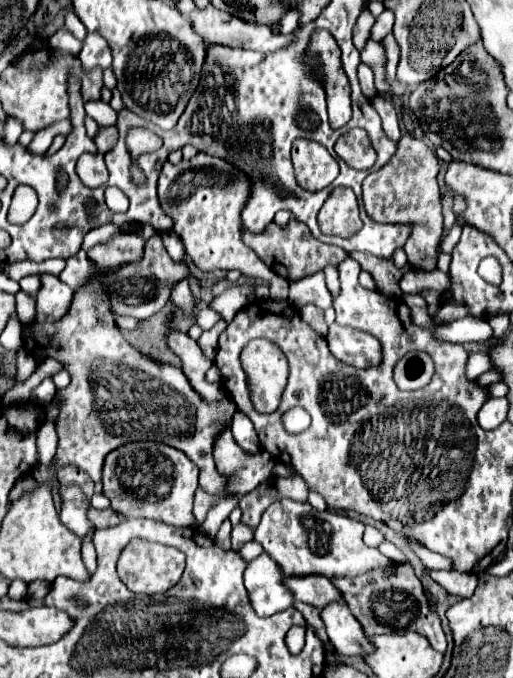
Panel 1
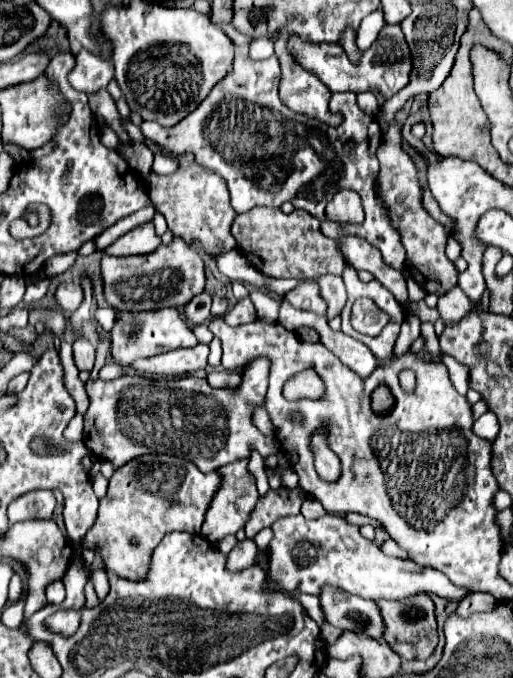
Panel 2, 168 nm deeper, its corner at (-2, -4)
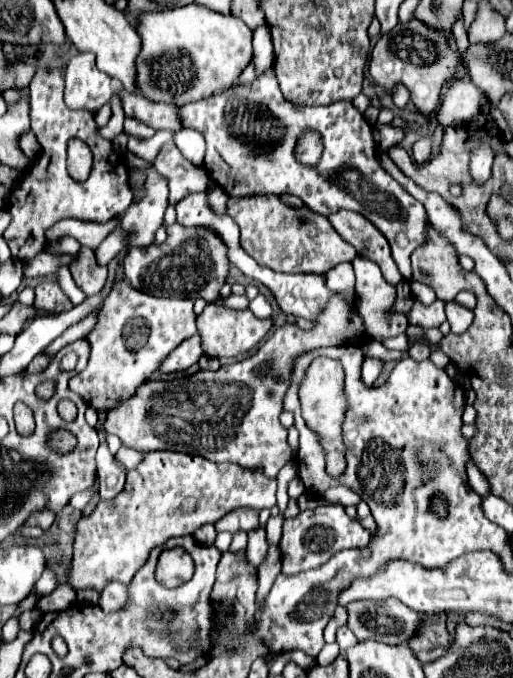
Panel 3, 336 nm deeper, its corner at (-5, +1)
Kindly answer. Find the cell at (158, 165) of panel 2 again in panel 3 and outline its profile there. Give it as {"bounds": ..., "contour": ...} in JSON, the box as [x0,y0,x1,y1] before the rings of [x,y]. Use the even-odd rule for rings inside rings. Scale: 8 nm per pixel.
{"bounds":[127,130,174,163],"contour":[[[158,130],[155,135],[146,140],[137,139],[133,137],[133,141],[129,141],[127,149],[133,151],[135,155],[143,157],[149,163],[153,162],[153,158],[158,154],[161,144],[164,144],[166,139],[172,139],[174,135],[173,131],[169,130]]]}

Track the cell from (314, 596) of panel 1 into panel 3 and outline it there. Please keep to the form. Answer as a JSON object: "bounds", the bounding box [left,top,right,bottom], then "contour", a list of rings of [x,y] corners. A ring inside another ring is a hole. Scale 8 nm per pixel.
{"bounds":[347,597,421,645],"contour":[[[393,597],[383,601],[353,601],[347,605],[347,627],[359,641],[373,639],[385,645],[401,645],[409,639],[409,635],[413,635],[417,623],[421,623],[421,615]]]}

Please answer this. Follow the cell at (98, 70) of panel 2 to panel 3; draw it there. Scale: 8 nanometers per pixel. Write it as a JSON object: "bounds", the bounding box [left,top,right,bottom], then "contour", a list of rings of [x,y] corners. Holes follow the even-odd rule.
{"bounds":[65,53,113,111],"contour":[[[79,53],[71,57],[65,67],[65,103],[71,109],[97,111],[113,95],[109,75],[97,71],[93,53]]]}

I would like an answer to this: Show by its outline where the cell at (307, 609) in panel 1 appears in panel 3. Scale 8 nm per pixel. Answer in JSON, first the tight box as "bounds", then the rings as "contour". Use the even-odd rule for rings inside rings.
{"bounds":[337,627,357,651],"contour":[[[339,627],[339,631],[337,631],[337,643],[339,643],[339,647],[341,647],[341,651],[345,651],[347,647],[351,647],[353,643],[357,643],[357,637],[353,635],[353,631],[349,631],[349,627]]]}

